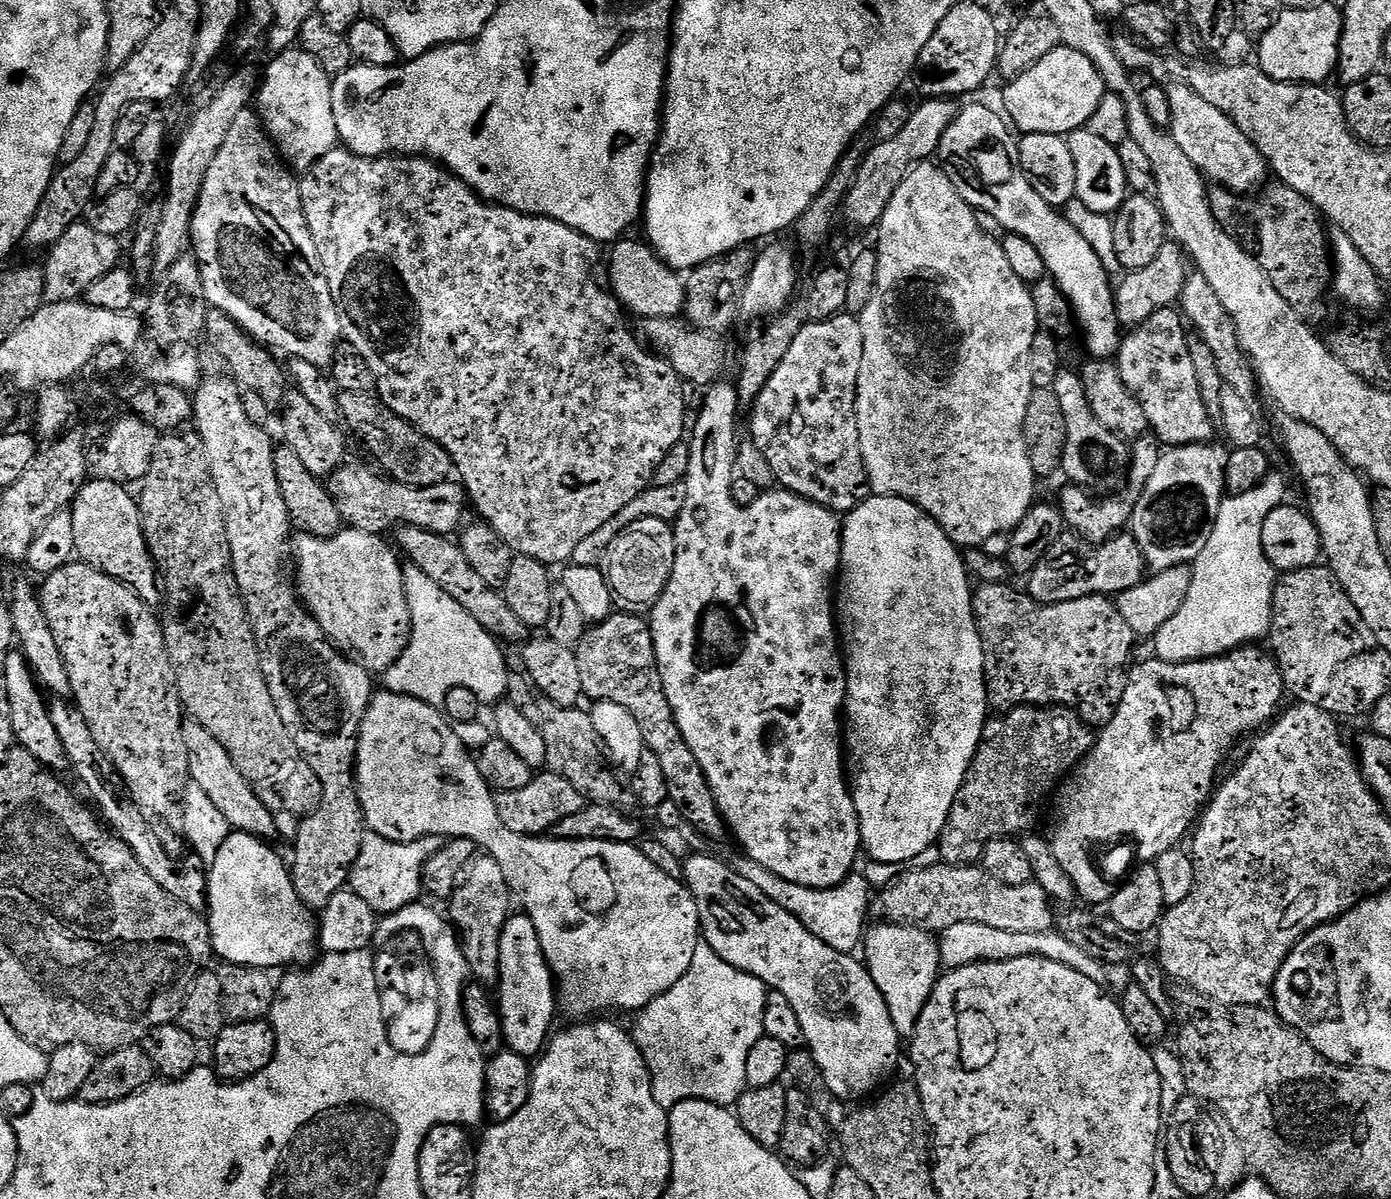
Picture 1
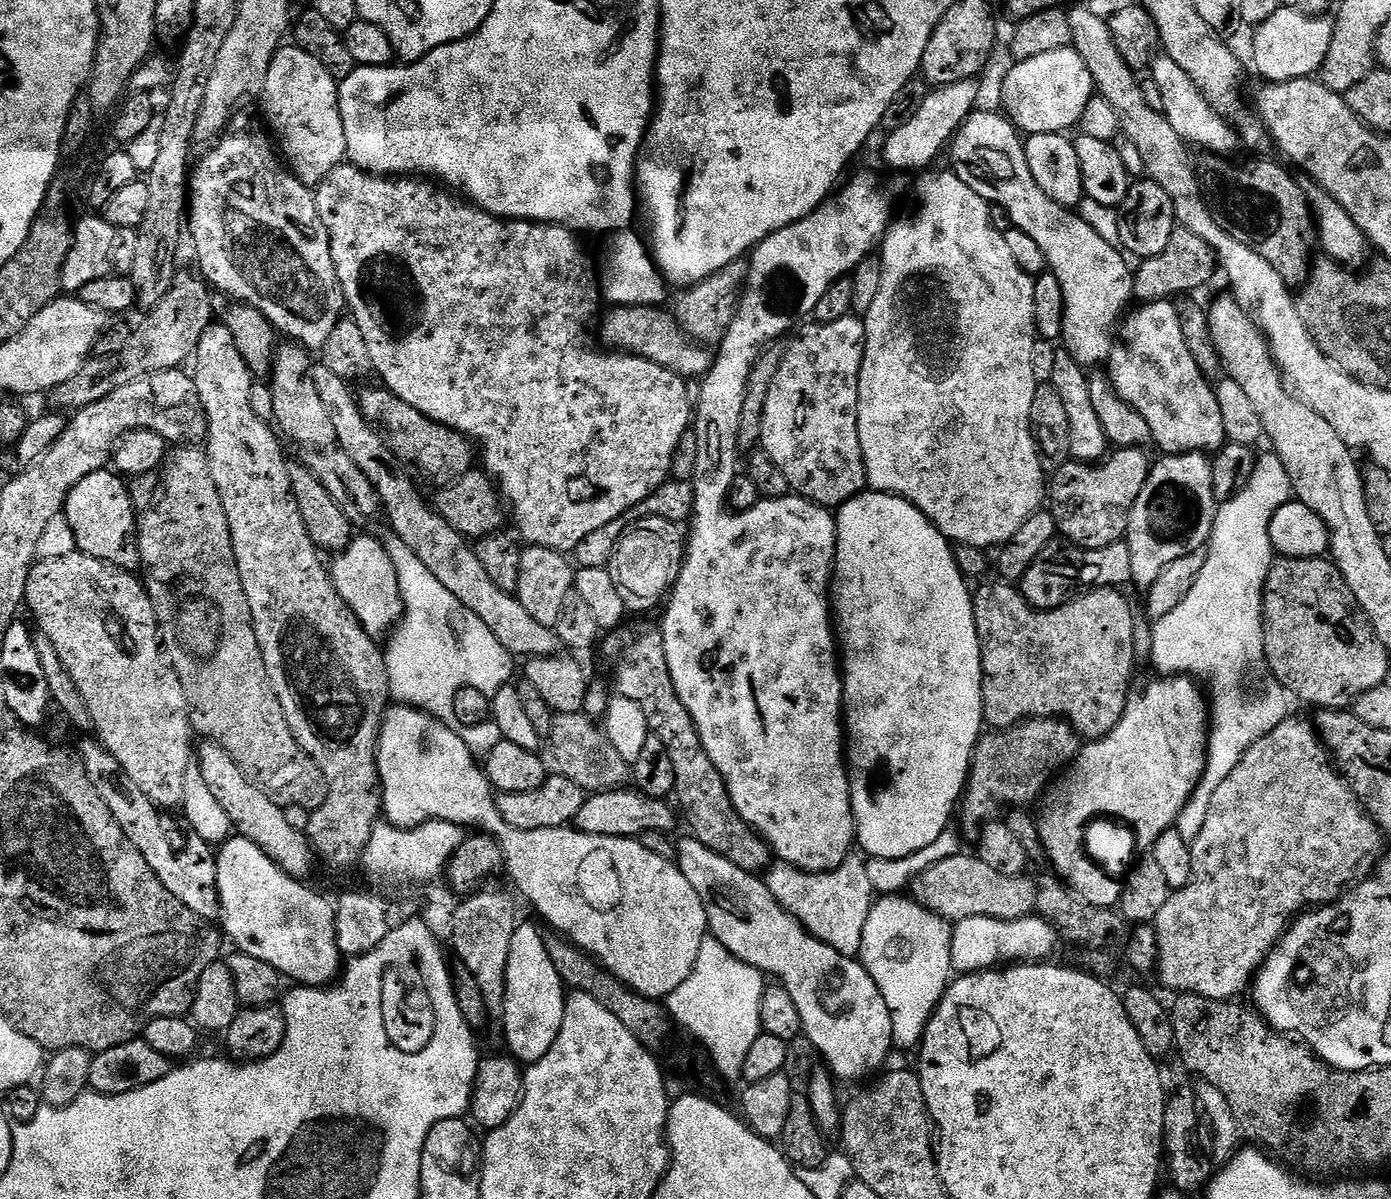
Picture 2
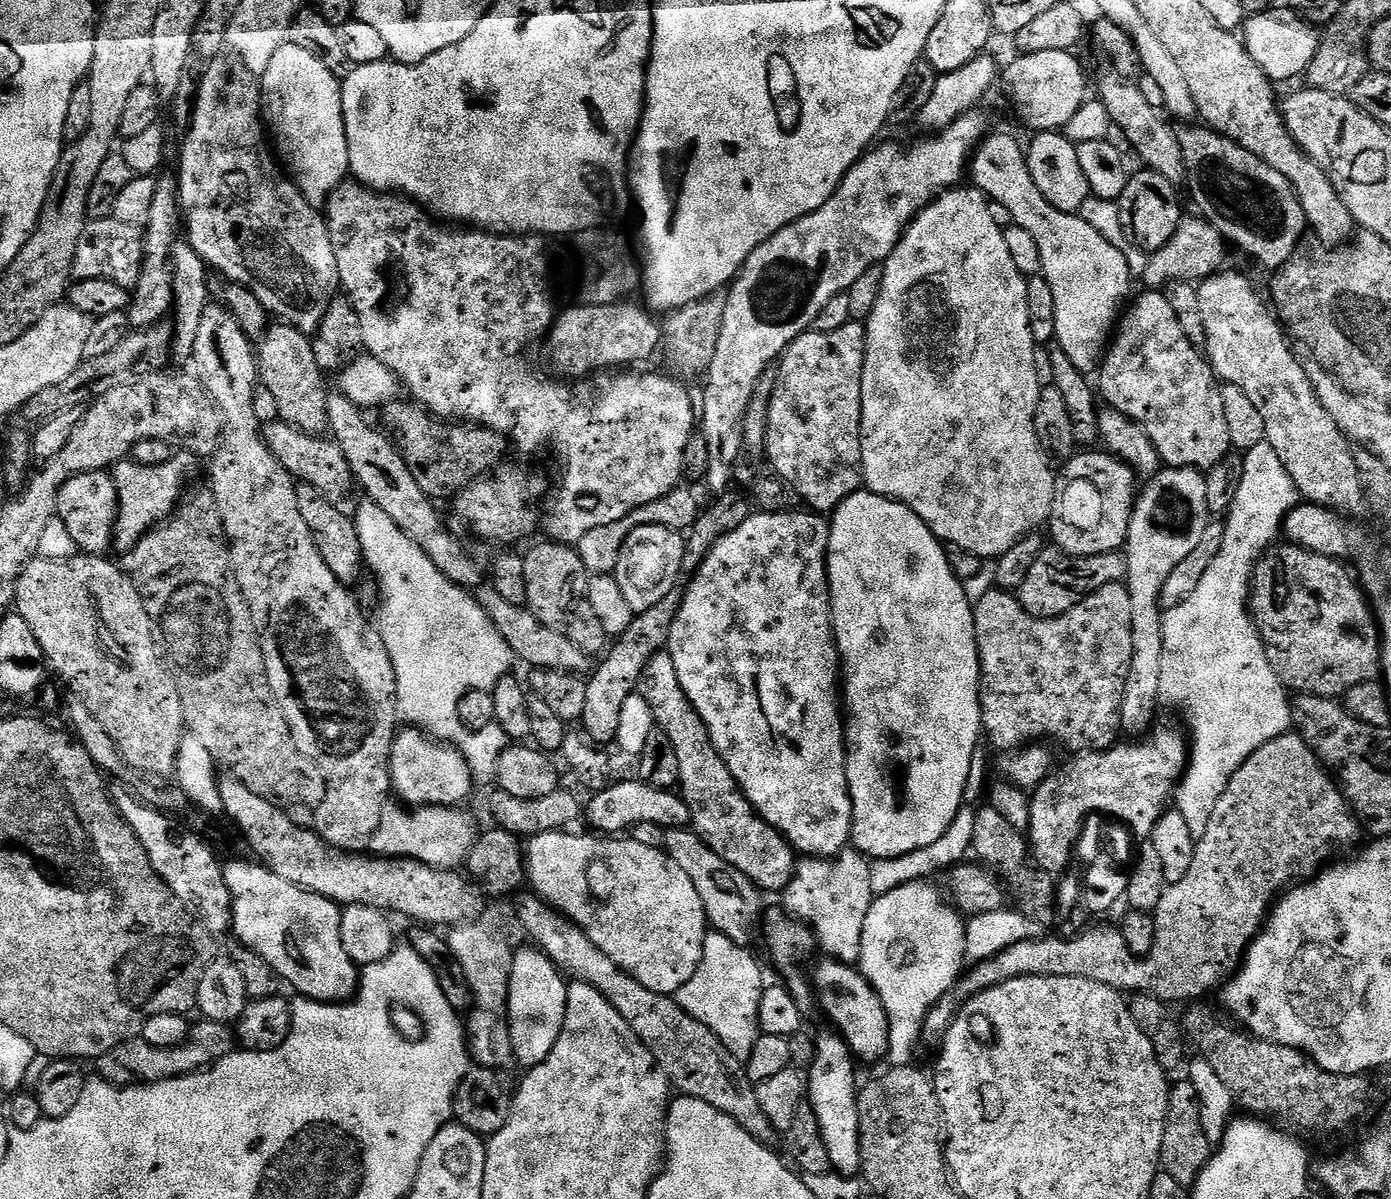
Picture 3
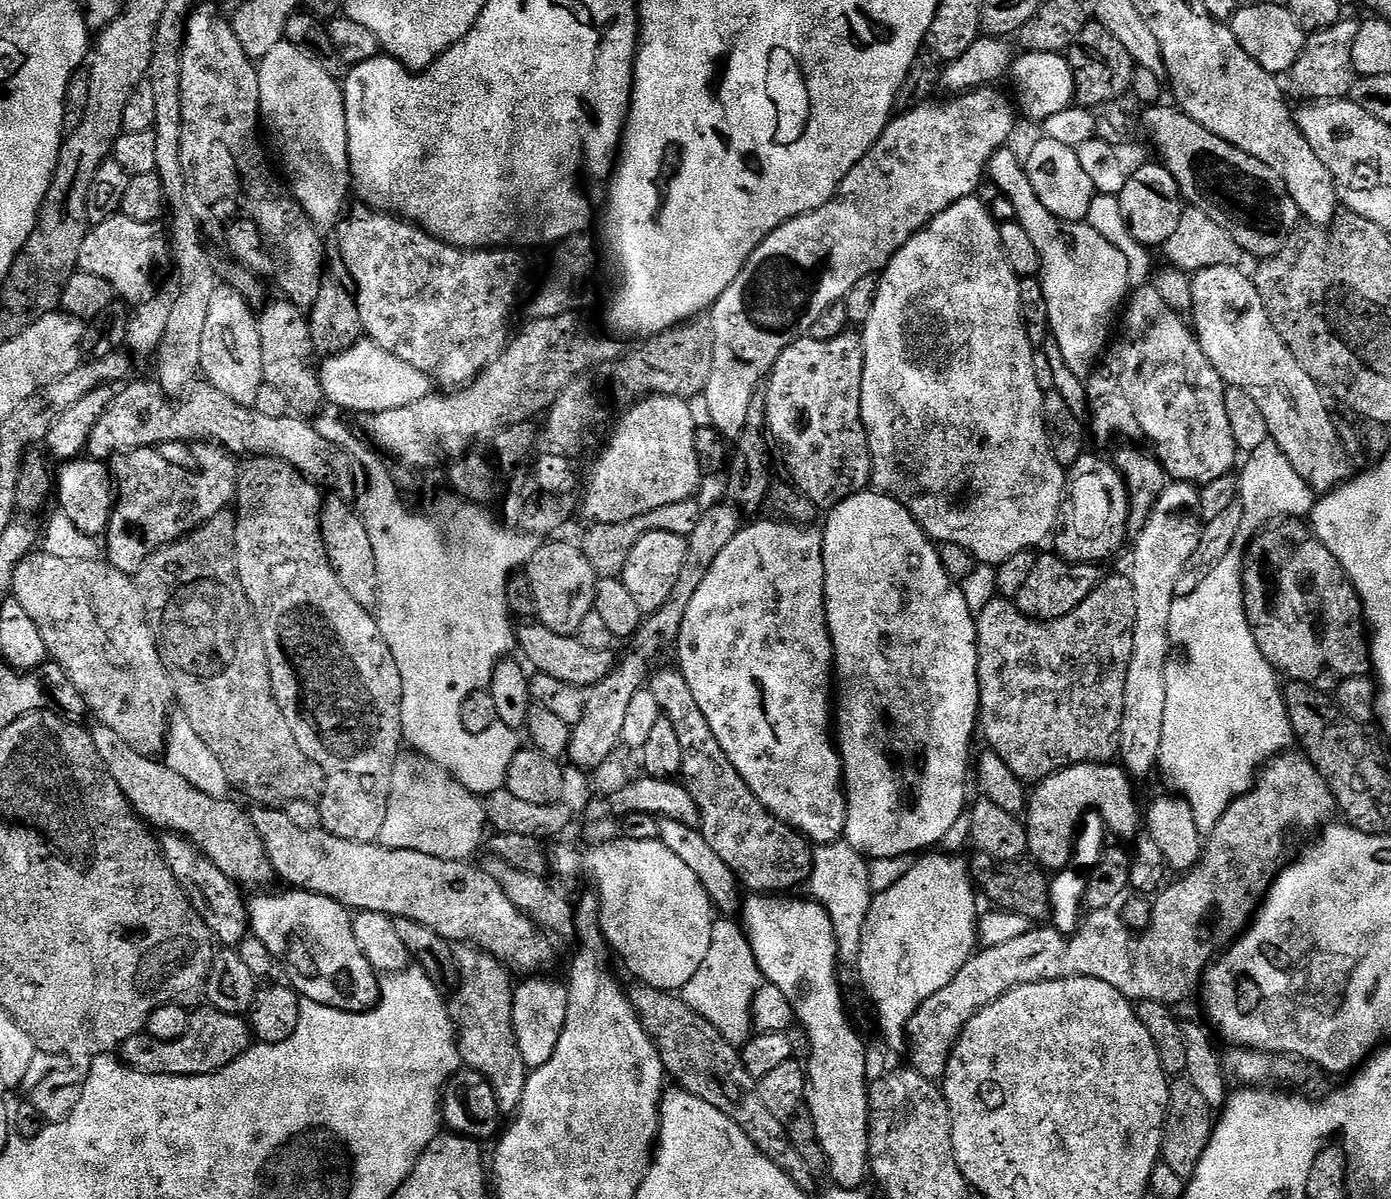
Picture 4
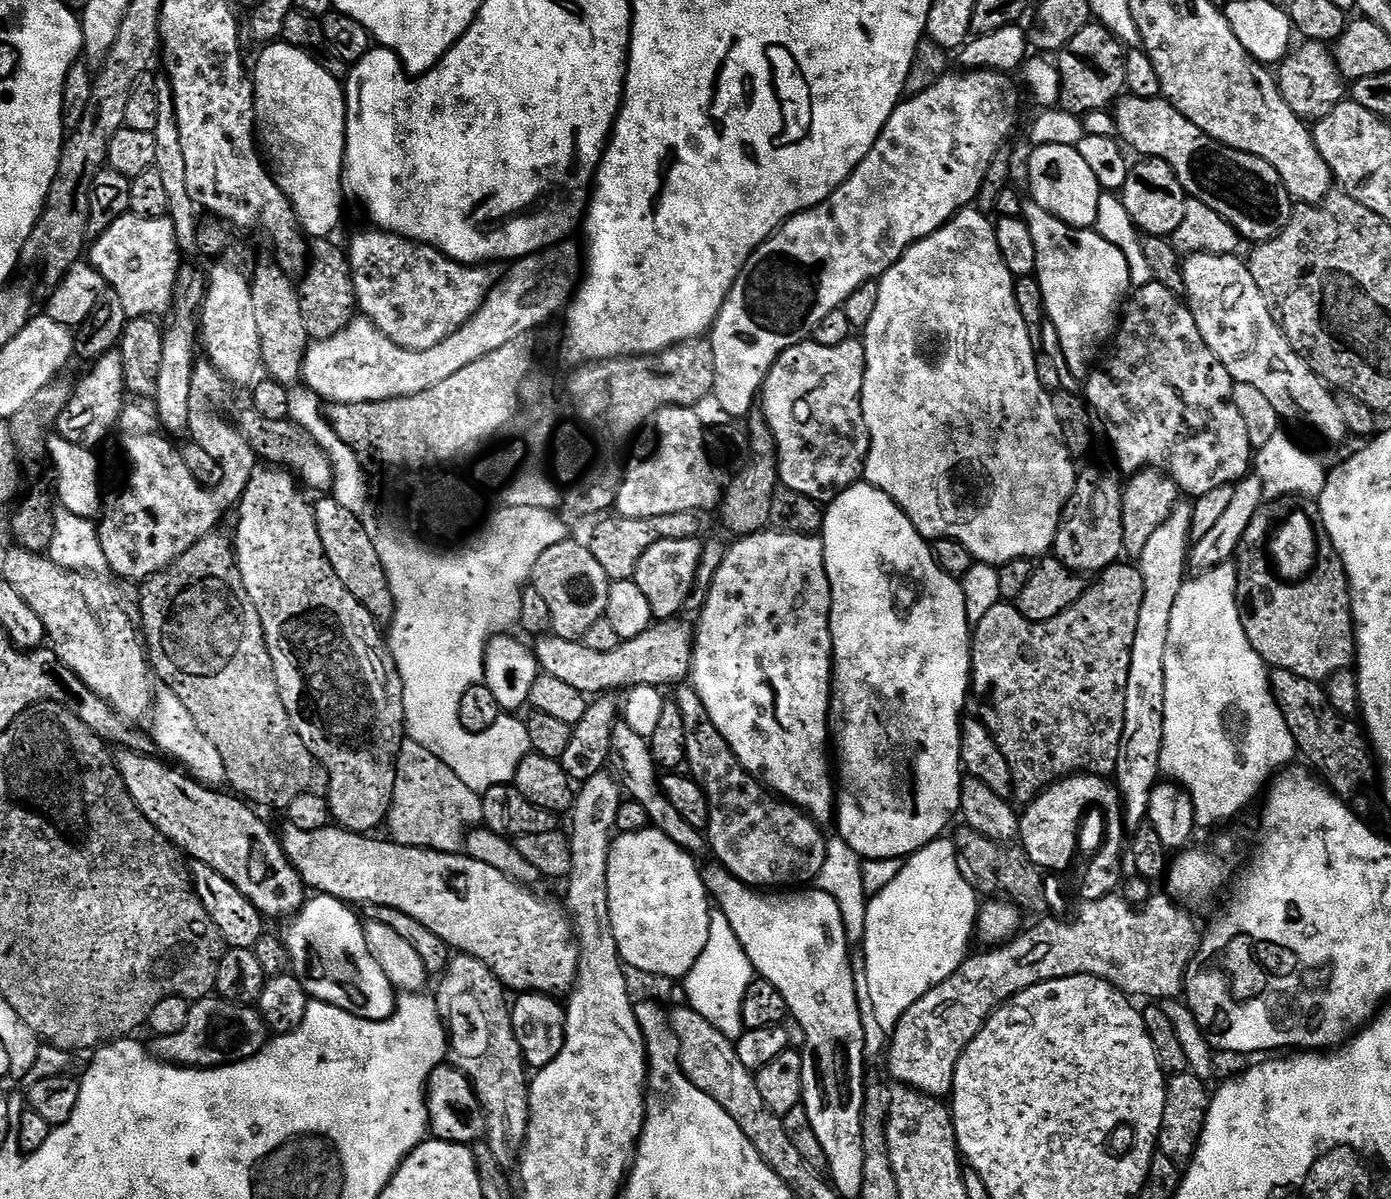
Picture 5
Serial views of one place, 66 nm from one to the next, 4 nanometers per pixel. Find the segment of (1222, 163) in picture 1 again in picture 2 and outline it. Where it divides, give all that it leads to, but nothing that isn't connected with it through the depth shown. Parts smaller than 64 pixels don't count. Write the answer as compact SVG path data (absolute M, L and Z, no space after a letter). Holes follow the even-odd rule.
M1167 54L1157 55L1150 65L1150 78L1162 93L1164 117L1170 122L1170 126L1174 126L1178 138L1182 138L1185 144L1193 149L1204 148L1200 150L1225 158L1231 157L1231 152L1241 147L1235 127L1212 109L1202 92L1198 90L1198 86L1194 86L1190 74L1186 74L1186 70L1182 70L1182 66L1174 62L1174 58Z

